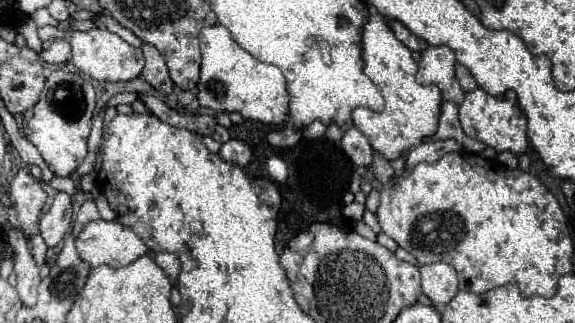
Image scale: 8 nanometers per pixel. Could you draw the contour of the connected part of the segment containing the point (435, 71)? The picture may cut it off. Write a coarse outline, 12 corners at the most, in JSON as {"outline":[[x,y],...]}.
{"outline":[[427,47],[417,83],[435,83],[445,101],[463,101],[455,53]]}

